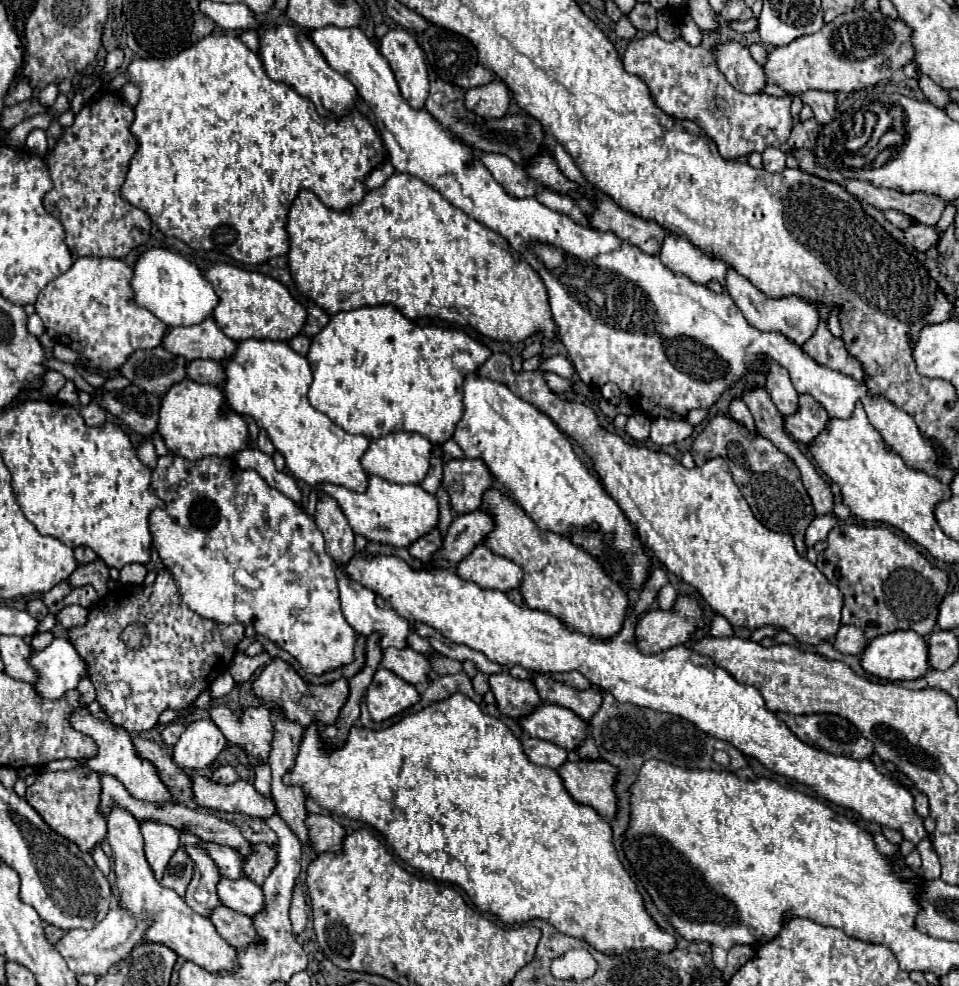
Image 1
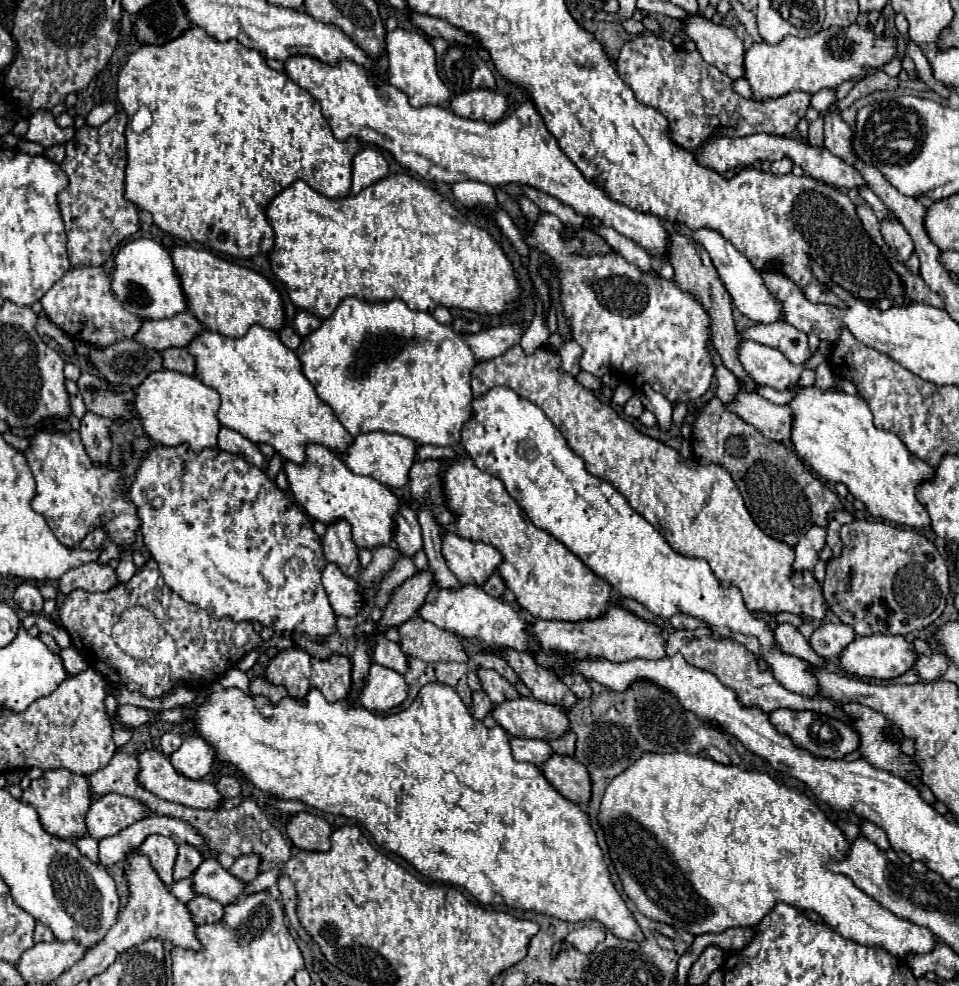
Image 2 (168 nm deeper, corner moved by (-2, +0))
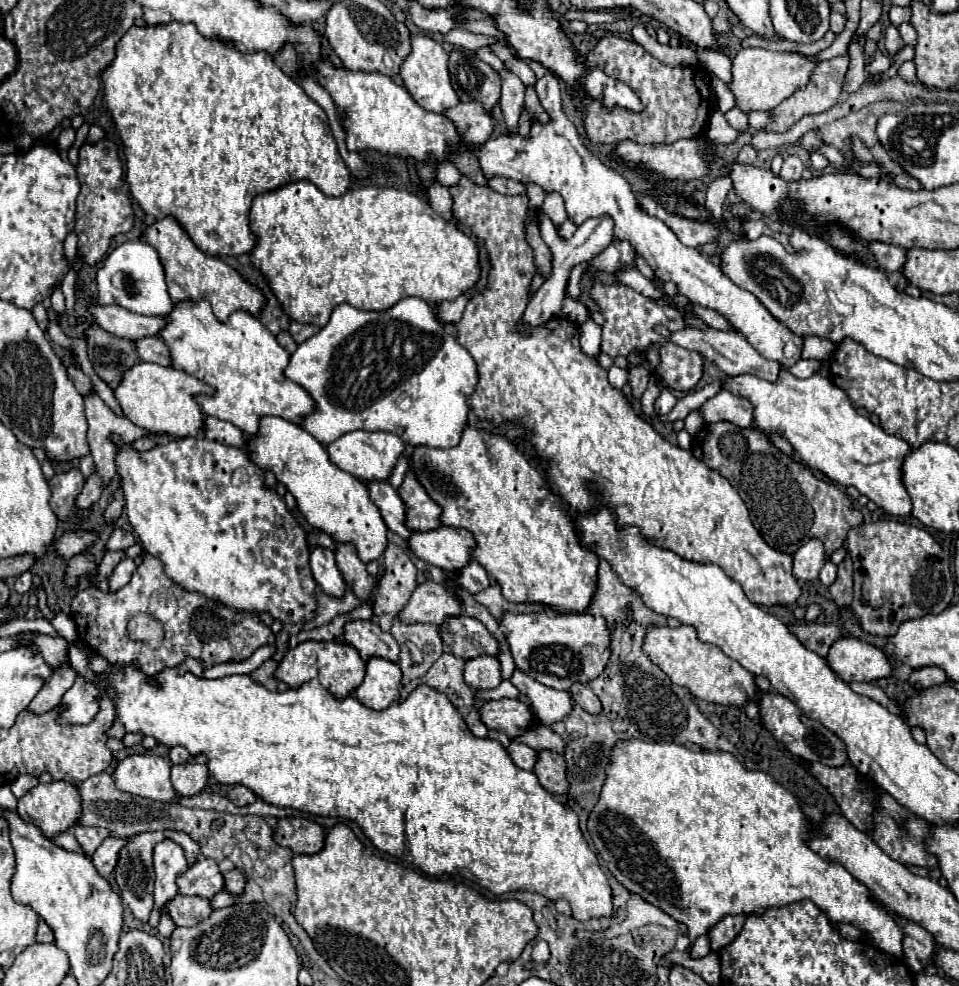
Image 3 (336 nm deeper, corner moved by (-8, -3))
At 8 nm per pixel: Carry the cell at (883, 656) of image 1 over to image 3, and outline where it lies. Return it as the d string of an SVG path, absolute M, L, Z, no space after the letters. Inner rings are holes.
M856 637L838 639L830 647L826 663L846 683L876 681L892 673L892 665L886 655L878 647L872 647Z

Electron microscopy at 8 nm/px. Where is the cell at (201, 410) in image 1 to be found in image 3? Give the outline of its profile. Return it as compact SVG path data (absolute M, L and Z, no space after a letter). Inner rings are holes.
M136 363L134 367L122 373L120 383L114 389L124 415L138 427L148 429L150 433L166 433L172 437L196 437L202 431L204 415L200 405L194 401L194 395L208 393L210 387L204 387L196 377L176 371L174 367L162 367L156 363Z

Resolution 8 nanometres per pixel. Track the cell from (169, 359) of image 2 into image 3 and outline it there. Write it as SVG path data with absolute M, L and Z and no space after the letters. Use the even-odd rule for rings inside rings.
M142 337L134 341L136 353L142 361L158 363L158 365L170 365L168 359L168 347L164 347L164 341L158 337Z

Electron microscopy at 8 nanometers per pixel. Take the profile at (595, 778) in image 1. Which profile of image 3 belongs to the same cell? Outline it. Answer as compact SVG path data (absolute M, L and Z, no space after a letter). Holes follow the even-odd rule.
M542 749L536 755L536 765L534 765L534 773L540 781L540 785L552 793L552 795L564 795L564 791L568 791L568 781L564 779L564 757L556 751L548 751Z

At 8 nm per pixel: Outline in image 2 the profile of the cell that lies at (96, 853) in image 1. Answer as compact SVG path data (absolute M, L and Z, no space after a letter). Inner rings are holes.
M84 836L84 838L80 838L80 840L76 842L76 846L78 846L78 850L80 850L86 858L90 858L92 862L98 864L98 840L94 840L94 838L90 838L90 836Z

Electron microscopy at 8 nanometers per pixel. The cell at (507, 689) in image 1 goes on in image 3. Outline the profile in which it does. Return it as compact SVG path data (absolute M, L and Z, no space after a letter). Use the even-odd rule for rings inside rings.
M478 655L464 661L464 681L472 689L494 689L500 685L500 663L492 655Z

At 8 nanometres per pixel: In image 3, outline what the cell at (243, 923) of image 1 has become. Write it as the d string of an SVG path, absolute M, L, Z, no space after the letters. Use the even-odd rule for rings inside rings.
M180 893L174 895L160 909L160 913L166 913L166 907L168 907L168 913L170 913L172 921L176 925L182 925L182 927L192 927L212 913L212 907L210 907L208 899L196 899L196 897L188 897L188 895L180 895Z

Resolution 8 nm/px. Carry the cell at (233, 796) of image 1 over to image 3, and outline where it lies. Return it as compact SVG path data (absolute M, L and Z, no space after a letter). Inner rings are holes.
M128 755L116 765L112 779L120 791L132 795L164 803L176 799L170 783L170 763L162 757Z

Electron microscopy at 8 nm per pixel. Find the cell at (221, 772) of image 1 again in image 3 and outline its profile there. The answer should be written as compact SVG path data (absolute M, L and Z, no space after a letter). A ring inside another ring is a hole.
M234 785L232 791L228 793L228 799L238 805L238 807L244 807L244 805L250 805L256 801L256 795L248 789L248 787L242 787L242 785Z

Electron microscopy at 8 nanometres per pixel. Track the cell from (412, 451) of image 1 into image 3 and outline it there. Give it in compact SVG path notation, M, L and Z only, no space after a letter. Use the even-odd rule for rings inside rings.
M352 431L342 437L338 437L334 443L326 447L330 461L340 467L342 471L354 475L360 481L384 481L392 469L396 459L404 453L404 443L398 435L386 433L386 431Z

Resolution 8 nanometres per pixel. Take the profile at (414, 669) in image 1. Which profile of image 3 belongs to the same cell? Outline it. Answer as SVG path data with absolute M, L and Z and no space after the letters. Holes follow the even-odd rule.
M360 619L348 621L344 625L342 639L346 643L352 643L364 661L368 661L370 657L384 657L384 659L396 663L398 653L400 653L394 637L390 633L382 631L372 621L360 621Z

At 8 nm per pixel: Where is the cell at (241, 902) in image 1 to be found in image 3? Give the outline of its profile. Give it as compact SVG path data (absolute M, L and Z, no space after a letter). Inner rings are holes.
M202 859L188 867L188 871L180 873L176 877L176 885L182 895L210 899L224 889L224 879L222 873L218 871L218 865L212 859Z

